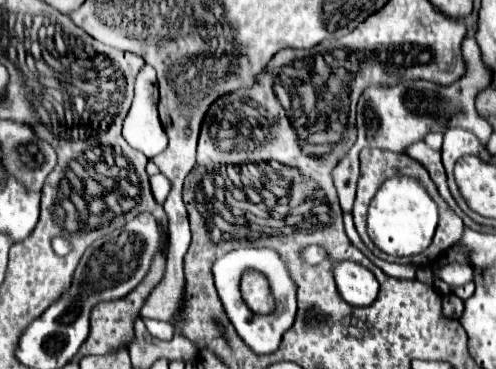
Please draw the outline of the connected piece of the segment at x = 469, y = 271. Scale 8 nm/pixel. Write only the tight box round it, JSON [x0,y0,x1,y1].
[439,264,473,286]

